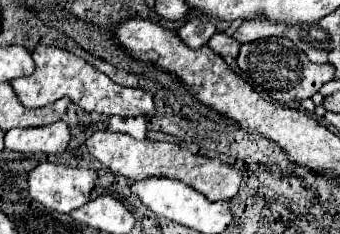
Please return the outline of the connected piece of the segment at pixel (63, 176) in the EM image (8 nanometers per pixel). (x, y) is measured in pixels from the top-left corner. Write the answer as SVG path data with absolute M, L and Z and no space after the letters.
M41 163L33 171L29 171L27 183L29 183L29 195L45 205L47 209L53 209L57 213L71 213L79 207L83 207L91 199L91 191L97 181L97 171L83 169L83 167L65 167L65 165L53 165L53 163Z

